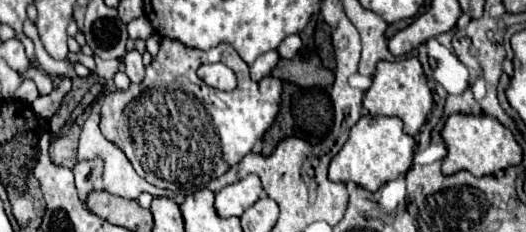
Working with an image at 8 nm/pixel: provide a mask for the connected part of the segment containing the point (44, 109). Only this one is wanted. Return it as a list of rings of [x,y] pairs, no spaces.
[[[61,77],[57,87],[53,87],[51,93],[47,95],[39,95],[33,101],[33,111],[41,117],[41,119],[51,119],[55,115],[55,111],[59,109],[63,97],[71,91],[71,79],[69,77]]]

